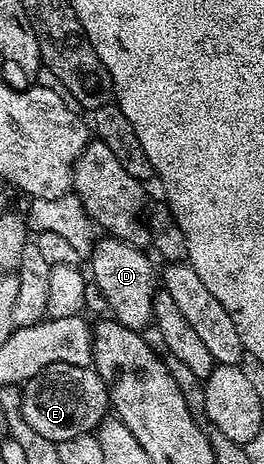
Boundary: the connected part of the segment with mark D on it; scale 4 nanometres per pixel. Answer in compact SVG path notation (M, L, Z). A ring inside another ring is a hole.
M105 236L96 243L91 255L92 281L97 282L99 288L103 290L112 317L127 328L138 332L148 331L154 321L153 300L159 286L159 278L155 270L153 274L153 262L145 253L146 251L140 246L132 246L130 242Z

